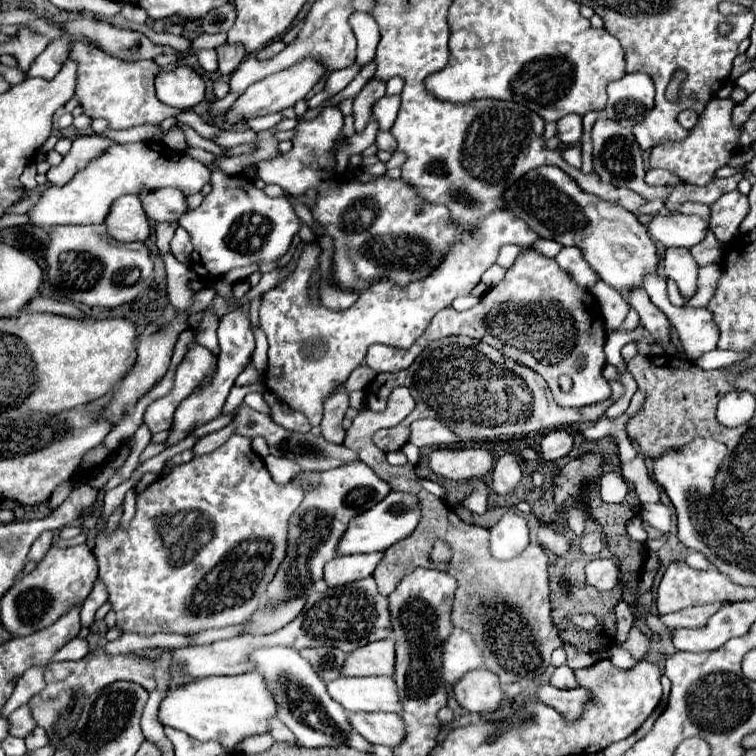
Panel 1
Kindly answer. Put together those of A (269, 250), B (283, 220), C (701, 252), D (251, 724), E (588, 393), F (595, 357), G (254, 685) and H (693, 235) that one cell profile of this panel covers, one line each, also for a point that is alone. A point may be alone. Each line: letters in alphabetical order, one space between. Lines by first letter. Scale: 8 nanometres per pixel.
A B
C
D G
E F
H

